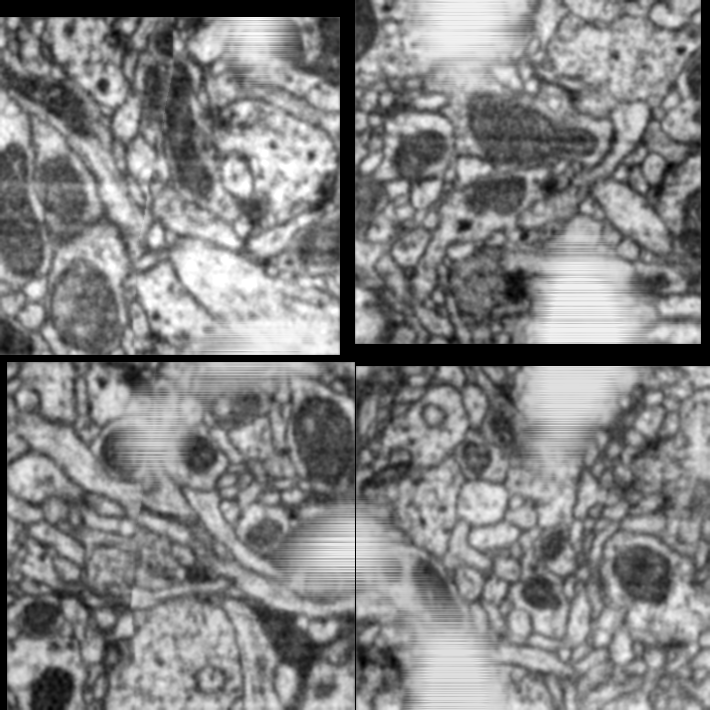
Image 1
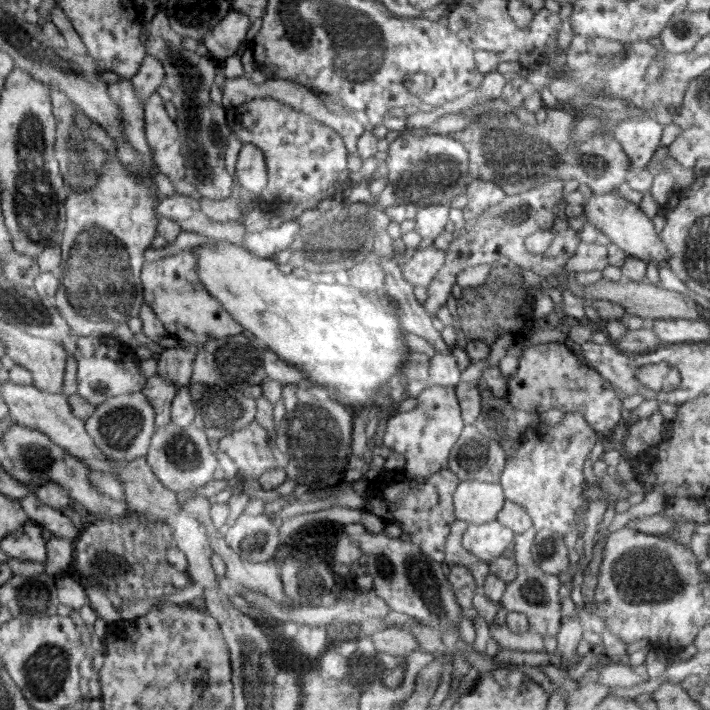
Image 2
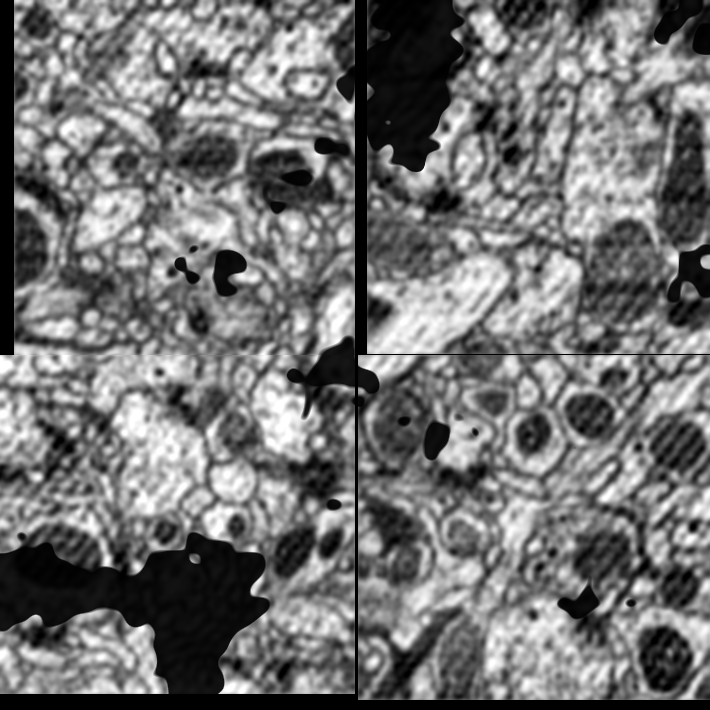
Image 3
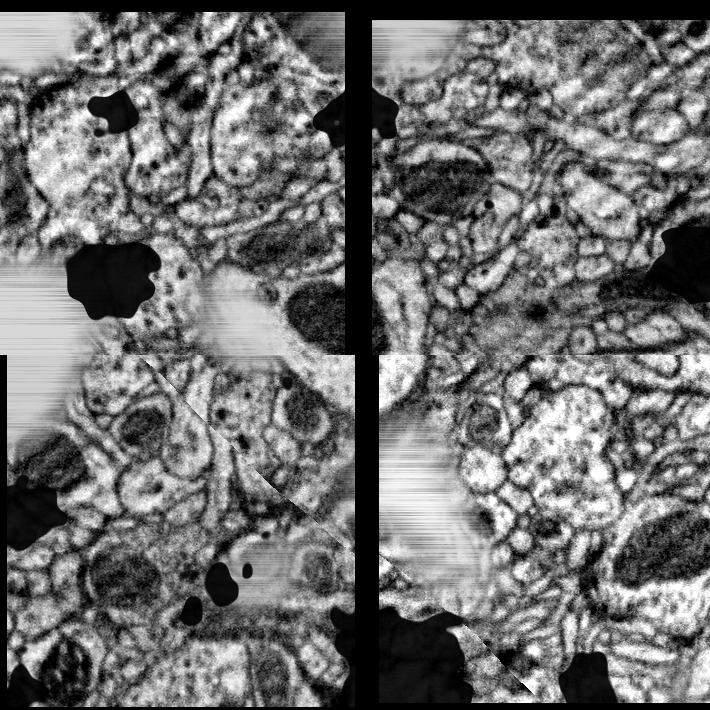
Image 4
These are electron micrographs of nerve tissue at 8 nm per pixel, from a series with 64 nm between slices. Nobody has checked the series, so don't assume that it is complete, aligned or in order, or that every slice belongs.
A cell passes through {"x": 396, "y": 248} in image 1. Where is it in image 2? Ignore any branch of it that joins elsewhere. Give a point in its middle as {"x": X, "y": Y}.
{"x": 420, "y": 269}

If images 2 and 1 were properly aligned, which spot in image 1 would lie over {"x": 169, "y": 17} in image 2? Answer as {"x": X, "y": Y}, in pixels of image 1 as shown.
{"x": 152, "y": 47}

